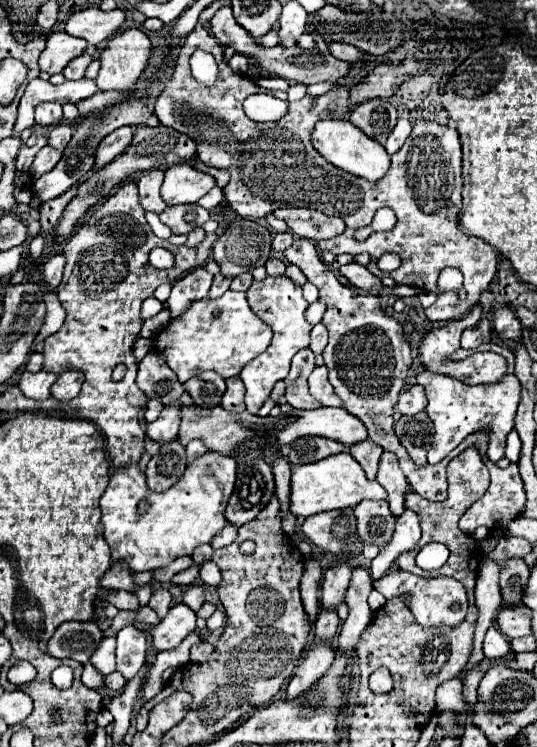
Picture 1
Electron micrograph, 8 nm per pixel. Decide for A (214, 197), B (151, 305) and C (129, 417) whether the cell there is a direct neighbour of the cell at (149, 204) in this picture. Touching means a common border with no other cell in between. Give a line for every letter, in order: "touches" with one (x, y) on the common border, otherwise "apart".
A: apart
B: apart
C: touches (139, 199)

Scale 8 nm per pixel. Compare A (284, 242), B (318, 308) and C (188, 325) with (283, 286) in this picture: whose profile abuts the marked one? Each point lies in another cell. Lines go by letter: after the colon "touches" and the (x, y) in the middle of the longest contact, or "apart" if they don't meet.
A: apart
B: touches (306, 318)
C: touches (265, 324)

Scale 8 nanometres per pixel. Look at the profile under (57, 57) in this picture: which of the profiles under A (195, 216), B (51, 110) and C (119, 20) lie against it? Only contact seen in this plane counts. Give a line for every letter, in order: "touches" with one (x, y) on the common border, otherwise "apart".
A: apart
B: apart
C: touches (77, 36)

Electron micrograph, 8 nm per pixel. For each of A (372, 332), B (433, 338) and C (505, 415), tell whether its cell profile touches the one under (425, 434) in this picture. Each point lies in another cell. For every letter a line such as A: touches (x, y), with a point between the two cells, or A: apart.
A: touches (404, 446)
B: apart
C: touches (433, 434)

